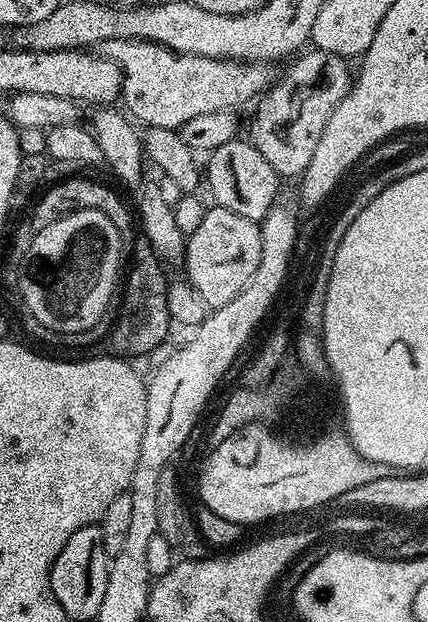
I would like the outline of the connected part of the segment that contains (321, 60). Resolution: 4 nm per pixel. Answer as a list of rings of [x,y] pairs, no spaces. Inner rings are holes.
[[[309,48],[298,53],[289,64],[285,75],[278,82],[276,79],[256,103],[257,111],[247,134],[248,141],[263,152],[263,160],[282,179],[296,179],[304,174],[331,112],[349,95],[351,85],[350,63],[337,54]]]

